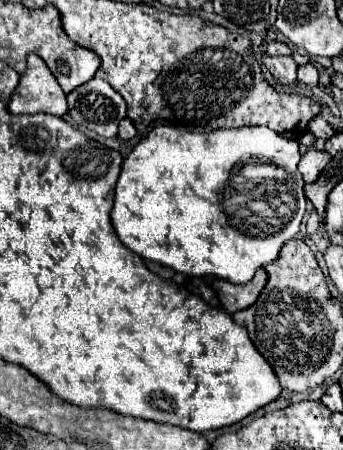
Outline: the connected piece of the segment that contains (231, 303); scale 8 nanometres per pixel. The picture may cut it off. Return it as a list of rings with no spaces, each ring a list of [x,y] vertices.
[[[259,269],[255,273],[255,277],[245,285],[235,285],[225,279],[215,279],[213,289],[217,293],[221,307],[227,313],[235,313],[235,311],[251,307],[255,303],[255,299],[259,297],[261,289],[265,287],[265,283],[267,283],[267,273],[265,273],[265,269]]]

